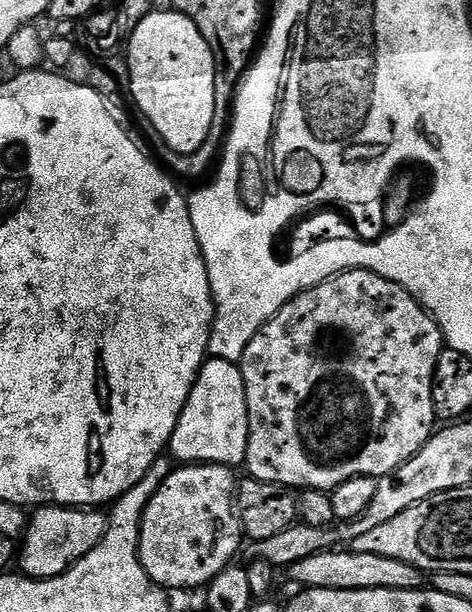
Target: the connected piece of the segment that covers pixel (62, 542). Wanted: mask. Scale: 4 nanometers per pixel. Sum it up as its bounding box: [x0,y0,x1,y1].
[19,505,108,581]

